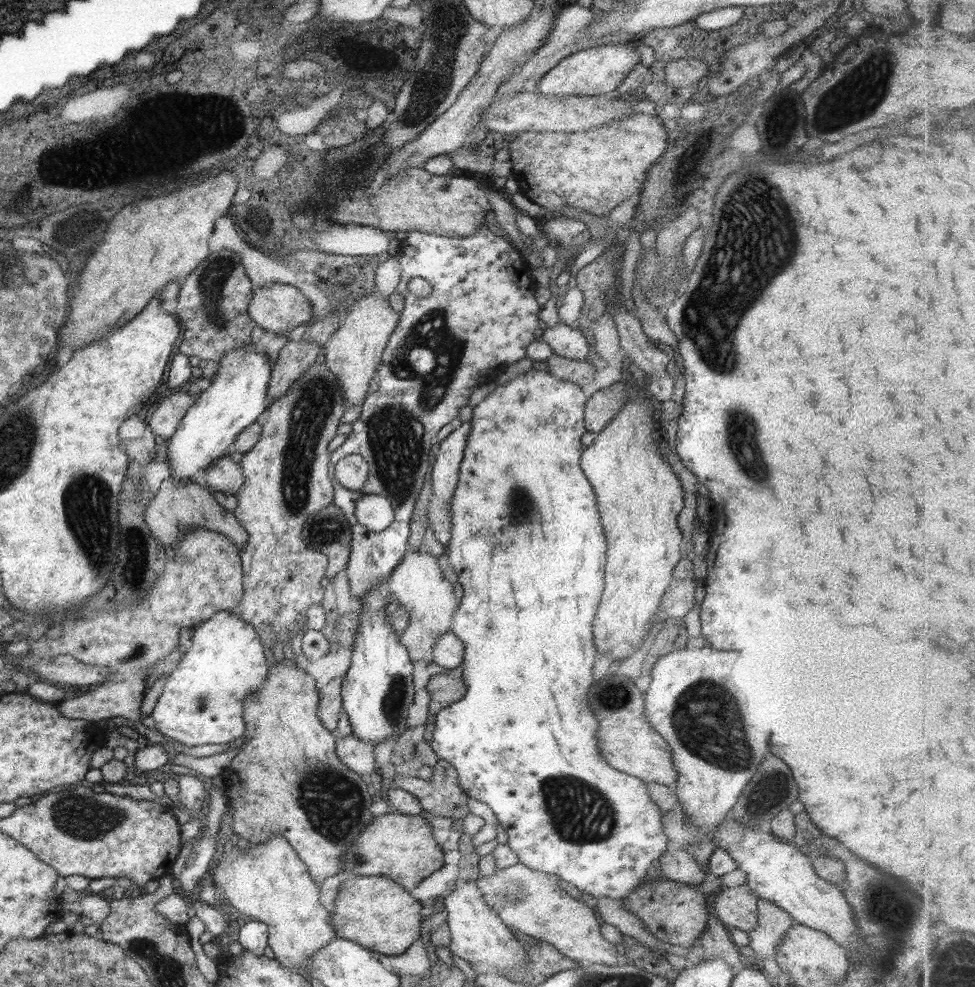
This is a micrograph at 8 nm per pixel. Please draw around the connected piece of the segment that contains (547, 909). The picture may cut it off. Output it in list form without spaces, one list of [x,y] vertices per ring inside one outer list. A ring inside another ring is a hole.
[[[518,862],[508,868],[498,868],[490,876],[478,874],[475,882],[486,906],[502,919],[508,930],[520,930],[550,943],[564,956],[581,963],[612,966],[622,962],[616,945],[601,935],[601,925],[592,907],[562,891],[558,876],[534,871]]]

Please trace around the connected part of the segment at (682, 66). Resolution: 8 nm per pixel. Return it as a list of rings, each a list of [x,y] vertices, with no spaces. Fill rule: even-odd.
[[[696,56],[680,59],[672,57],[664,66],[664,71],[669,88],[682,91],[691,91],[702,78],[713,74],[707,64]]]

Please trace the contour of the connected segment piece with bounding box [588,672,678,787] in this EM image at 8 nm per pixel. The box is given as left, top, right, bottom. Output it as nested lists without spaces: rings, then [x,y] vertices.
[[[613,672],[591,686],[588,690],[588,706],[598,720],[597,746],[604,760],[612,768],[636,776],[644,782],[654,781],[675,787],[678,772],[672,760],[672,750],[644,714],[643,688],[628,676],[617,676]]]

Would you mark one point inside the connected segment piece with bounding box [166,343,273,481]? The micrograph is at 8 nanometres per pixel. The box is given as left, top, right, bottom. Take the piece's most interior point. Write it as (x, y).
(238, 396)

